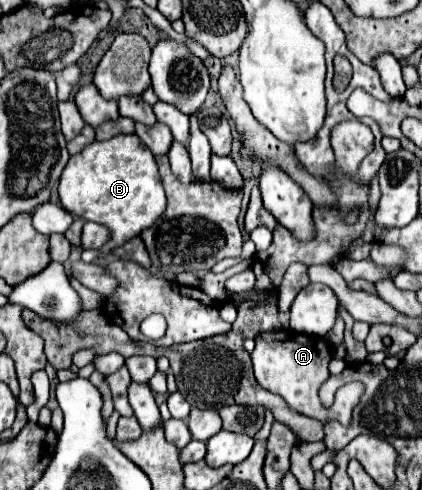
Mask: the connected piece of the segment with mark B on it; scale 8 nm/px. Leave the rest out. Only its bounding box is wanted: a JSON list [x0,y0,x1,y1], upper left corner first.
[58,134,166,252]

